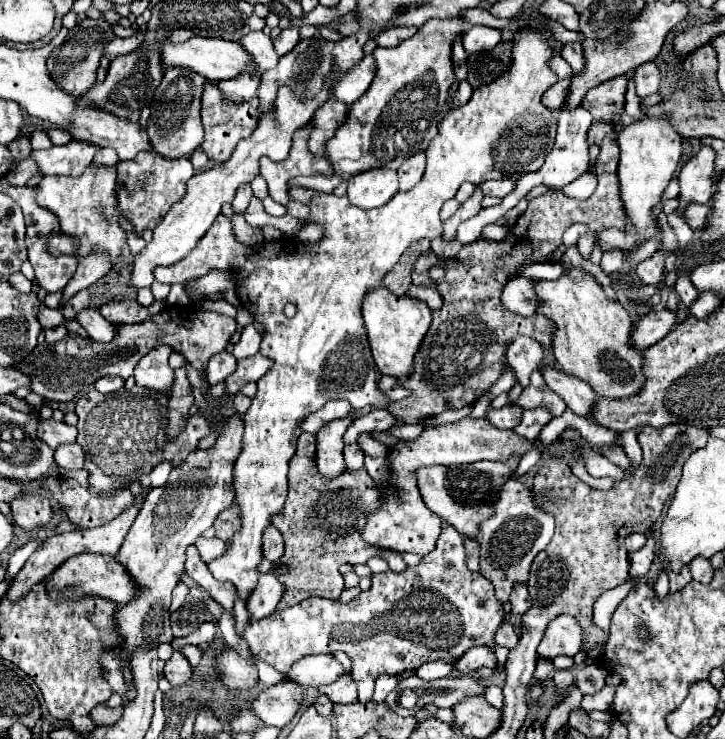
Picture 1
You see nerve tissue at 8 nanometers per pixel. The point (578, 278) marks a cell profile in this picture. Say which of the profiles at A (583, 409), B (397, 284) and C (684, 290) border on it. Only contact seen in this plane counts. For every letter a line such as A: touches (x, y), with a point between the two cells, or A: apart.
A: touches (579, 379)
B: apart
C: apart

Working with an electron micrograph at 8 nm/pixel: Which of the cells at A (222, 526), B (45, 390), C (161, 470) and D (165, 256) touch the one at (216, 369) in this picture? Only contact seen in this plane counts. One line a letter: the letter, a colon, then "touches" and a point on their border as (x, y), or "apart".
A: apart
B: touches (211, 357)
C: apart
D: apart

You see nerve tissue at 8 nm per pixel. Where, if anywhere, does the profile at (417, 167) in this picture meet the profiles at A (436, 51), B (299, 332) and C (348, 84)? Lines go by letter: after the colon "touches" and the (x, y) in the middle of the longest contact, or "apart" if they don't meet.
A: touches (409, 157)
B: touches (421, 177)
C: apart

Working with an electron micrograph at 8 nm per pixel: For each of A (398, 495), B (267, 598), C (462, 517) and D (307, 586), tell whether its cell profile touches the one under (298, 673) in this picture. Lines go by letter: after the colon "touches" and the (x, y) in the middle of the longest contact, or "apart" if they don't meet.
A: apart
B: apart
C: apart
D: apart

